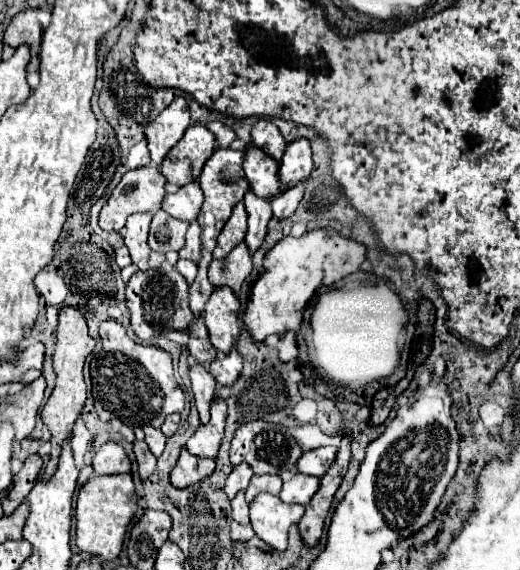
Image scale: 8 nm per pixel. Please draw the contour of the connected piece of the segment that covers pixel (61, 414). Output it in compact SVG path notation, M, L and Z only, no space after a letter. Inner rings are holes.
M62 306L60 314L58 314L58 326L56 326L56 352L52 356L54 362L54 370L58 374L56 378L56 388L50 394L50 398L46 400L46 404L40 408L40 416L44 420L44 424L48 426L48 430L52 432L50 444L52 444L52 452L50 452L50 460L48 466L44 468L44 478L50 478L54 474L54 470L58 468L58 458L60 458L60 450L62 450L62 442L72 436L72 426L76 416L82 412L84 408L84 400L86 400L86 384L84 384L84 376L82 376L82 366L86 356L94 350L94 340L88 334L88 326L86 326L86 318L84 312L74 308L74 306Z

